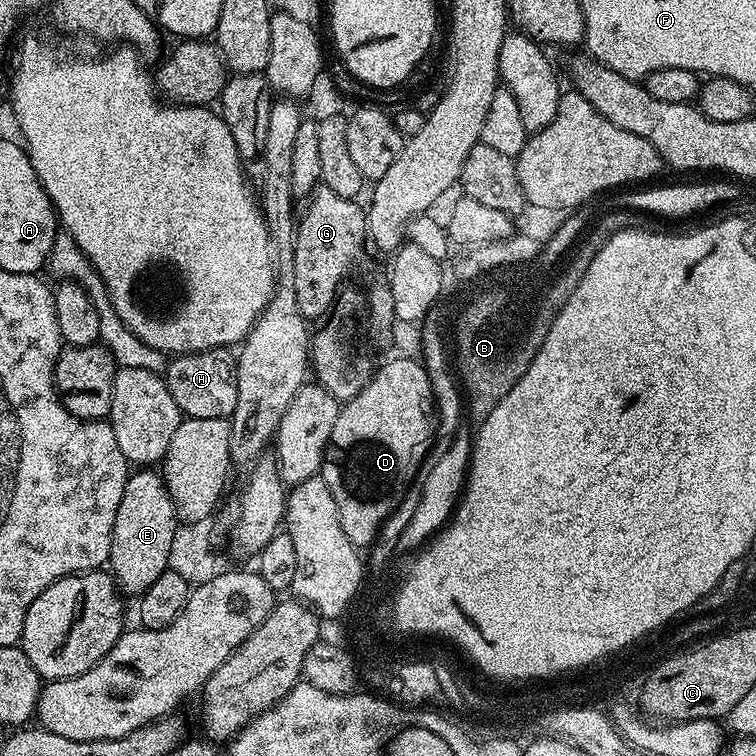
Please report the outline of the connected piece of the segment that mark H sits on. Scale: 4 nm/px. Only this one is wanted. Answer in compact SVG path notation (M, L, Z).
M211 348L205 352L191 352L167 361L163 373L166 386L178 402L185 417L222 418L231 417L238 398L238 378L236 377L236 358L229 349Z

